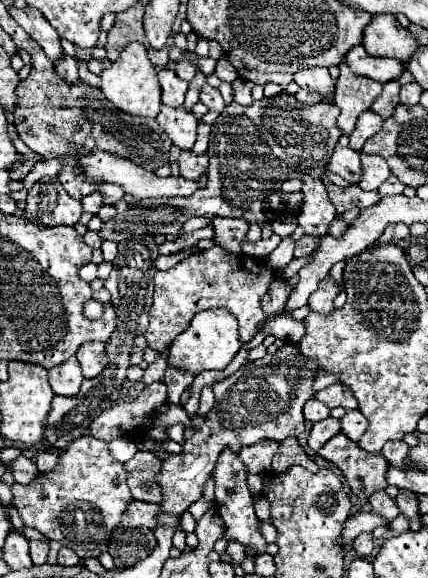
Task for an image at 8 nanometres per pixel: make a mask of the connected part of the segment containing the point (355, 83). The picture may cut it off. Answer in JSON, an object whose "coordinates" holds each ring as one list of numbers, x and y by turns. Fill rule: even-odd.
{"coordinates":[[341,64,341,74,335,86,333,102,339,106,341,114,337,118,337,126,343,134,351,134,355,128,355,120,361,112,369,110,373,100,381,94,383,84,365,76,357,76,349,70,347,64]]}

